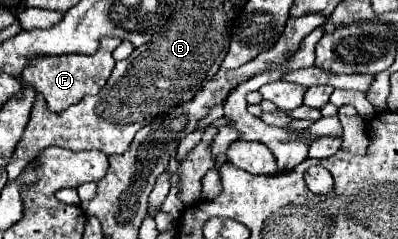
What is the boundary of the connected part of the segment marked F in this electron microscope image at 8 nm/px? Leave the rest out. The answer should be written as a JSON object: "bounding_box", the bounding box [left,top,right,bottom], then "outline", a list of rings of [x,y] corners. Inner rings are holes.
{"bounding_box":[20,37,122,113],"outline":[[[104,37],[100,41],[100,49],[94,55],[60,55],[60,57],[38,57],[32,61],[20,75],[24,87],[32,87],[34,91],[42,93],[50,111],[60,113],[70,105],[78,103],[86,95],[96,95],[108,81],[116,61],[112,59],[112,51],[122,41],[116,37]]]}

